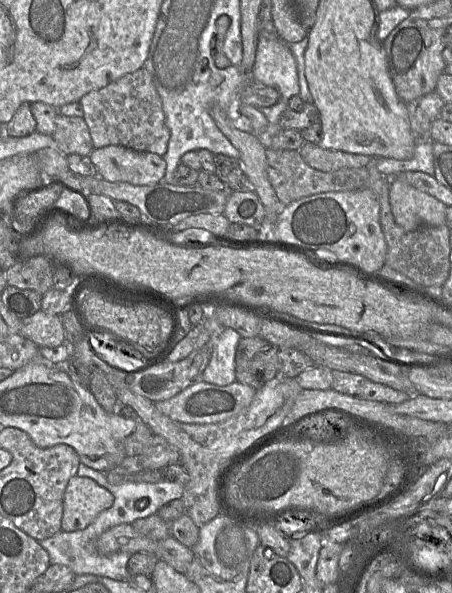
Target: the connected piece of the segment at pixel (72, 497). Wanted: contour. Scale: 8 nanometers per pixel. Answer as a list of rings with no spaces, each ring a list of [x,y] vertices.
[[[71,477],[63,496],[61,530],[73,532],[86,528],[96,516],[108,509],[114,496],[89,477]]]

